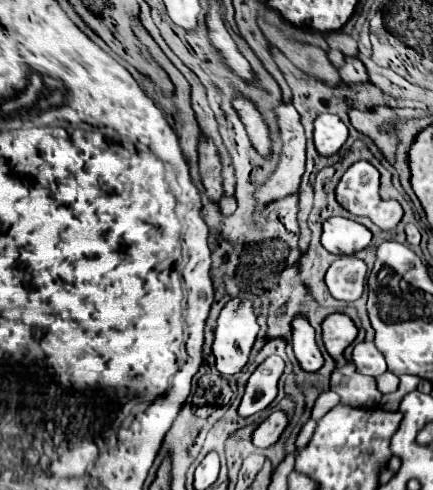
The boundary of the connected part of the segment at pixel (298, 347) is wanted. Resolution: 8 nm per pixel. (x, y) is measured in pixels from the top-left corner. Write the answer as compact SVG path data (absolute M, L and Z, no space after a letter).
M297 314L293 318L291 328L293 328L291 344L293 344L299 364L307 372L319 370L323 366L323 356L315 344L315 328L309 324L309 320L303 314Z

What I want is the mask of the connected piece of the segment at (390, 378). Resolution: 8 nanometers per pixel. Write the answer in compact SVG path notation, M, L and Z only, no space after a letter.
M385 372L385 374L381 374L381 376L377 378L377 388L379 388L383 394L397 390L397 386L399 386L399 378L397 378L395 374L391 374L391 372Z

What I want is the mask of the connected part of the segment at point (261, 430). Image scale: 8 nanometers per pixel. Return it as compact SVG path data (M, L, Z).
M281 410L271 412L255 428L255 432L253 432L253 444L257 448L269 448L269 446L273 446L279 440L279 436L283 434L283 430L287 428L287 424L289 424L289 420L287 420L287 414L285 412L281 412Z

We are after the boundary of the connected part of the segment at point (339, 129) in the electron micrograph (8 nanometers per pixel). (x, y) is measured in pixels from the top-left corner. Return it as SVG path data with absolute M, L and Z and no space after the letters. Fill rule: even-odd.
M321 114L315 120L315 150L321 156L333 156L347 140L347 126L335 114Z

